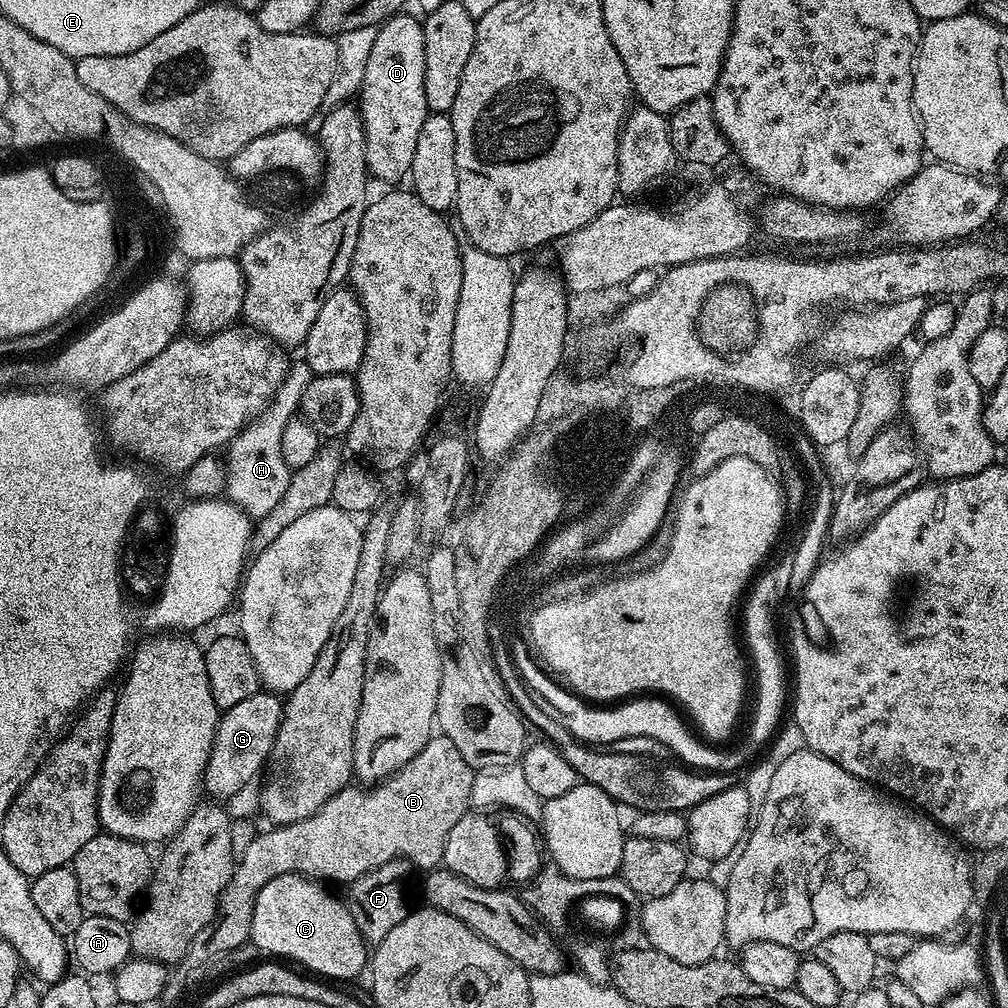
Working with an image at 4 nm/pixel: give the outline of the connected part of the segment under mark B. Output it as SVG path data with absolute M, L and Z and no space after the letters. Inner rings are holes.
M436 734L388 779L367 790L343 788L310 818L261 831L235 861L230 882L226 882L226 890L220 895L216 917L190 942L183 967L191 970L198 962L250 940L256 895L270 878L293 872L317 882L333 880L347 886L364 872L391 860L405 861L413 869L435 869L444 859L450 830L470 810L473 777L474 771L458 754L458 746L450 738Z

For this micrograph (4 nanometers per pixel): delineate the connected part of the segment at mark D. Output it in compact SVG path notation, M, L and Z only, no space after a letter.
M397 14L379 25L370 59L366 61L364 87L358 93L360 117L364 123L366 138L366 163L369 173L380 180L400 180L409 175L414 162L414 149L418 147L418 130L430 115L424 89L426 74L426 50L424 49L424 25L412 16Z

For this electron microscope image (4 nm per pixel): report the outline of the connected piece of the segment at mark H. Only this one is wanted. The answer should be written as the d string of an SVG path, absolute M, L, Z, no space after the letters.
M302 358L296 360L285 372L284 381L275 392L273 402L226 448L225 495L237 508L243 509L256 520L268 514L282 500L282 495L286 494L290 485L292 469L282 454L281 438L286 426L299 413L302 394L314 375Z

